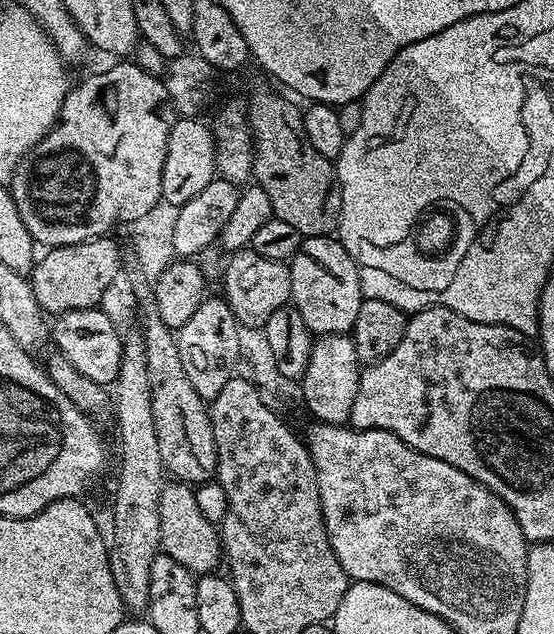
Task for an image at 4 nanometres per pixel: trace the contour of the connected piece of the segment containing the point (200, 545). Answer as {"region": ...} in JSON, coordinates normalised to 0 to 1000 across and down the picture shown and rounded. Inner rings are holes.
{"region":[[[301,763],[289,787],[289,856],[291,871],[318,882],[341,904],[363,907],[384,904],[403,883],[401,849],[390,828],[361,808],[354,778],[341,763]]]}

